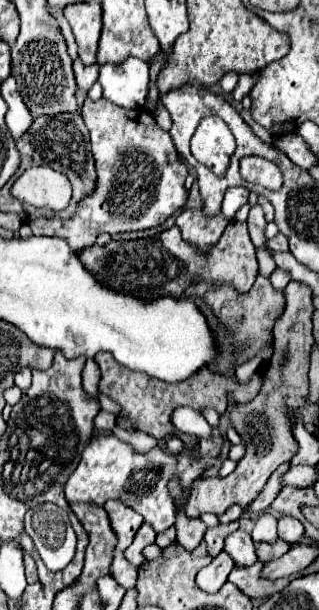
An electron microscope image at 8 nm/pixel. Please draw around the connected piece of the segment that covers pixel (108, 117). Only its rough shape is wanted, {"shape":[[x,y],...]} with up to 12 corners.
{"shape":[[86,97],[96,189],[34,219],[74,253],[162,225],[188,167],[152,113]]}

